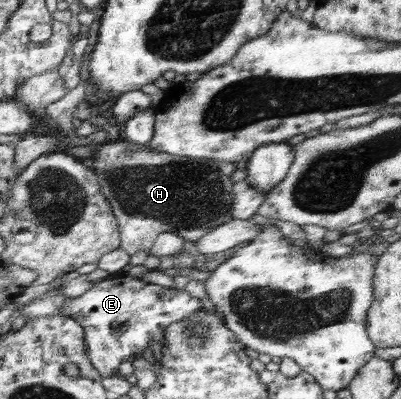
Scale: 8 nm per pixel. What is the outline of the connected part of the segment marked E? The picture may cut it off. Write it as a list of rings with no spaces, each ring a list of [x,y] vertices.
[[[123,271],[110,274],[105,279],[95,281],[90,289],[79,297],[69,298],[59,294],[59,289],[72,279],[79,277],[79,273],[67,272],[62,282],[50,288],[50,291],[33,299],[21,309],[26,320],[41,316],[67,316],[78,320],[85,332],[85,348],[89,362],[103,374],[111,377],[117,373],[117,367],[123,361],[135,361],[145,353],[151,341],[163,345],[165,331],[169,325],[185,321],[187,317],[203,311],[201,300],[191,297],[185,290],[175,290],[147,283],[131,277]]]

